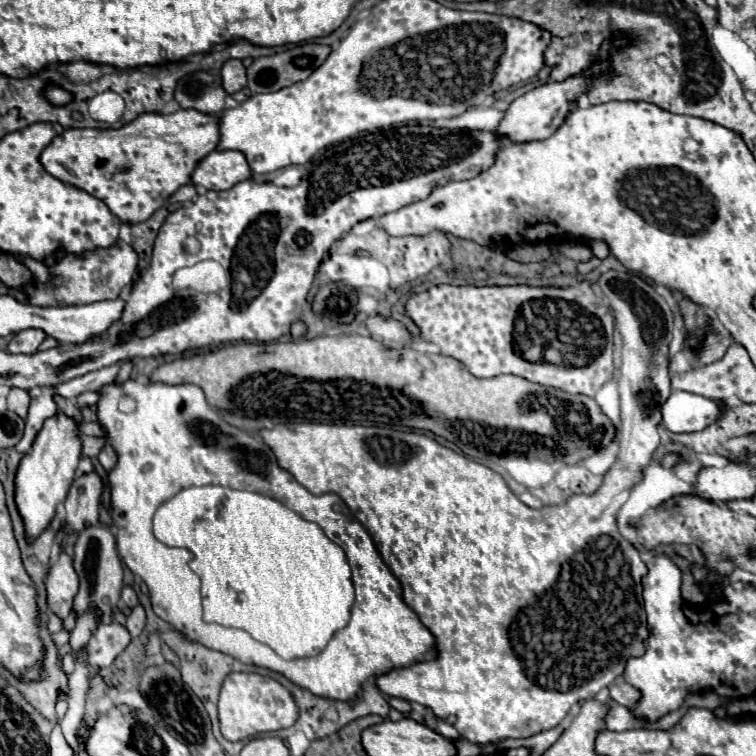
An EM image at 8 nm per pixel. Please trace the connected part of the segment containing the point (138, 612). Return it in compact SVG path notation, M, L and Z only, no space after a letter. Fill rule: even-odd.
M138 605L138 607L132 609L132 613L130 613L130 617L128 617L128 623L126 623L126 629L128 629L128 633L132 635L132 639L142 633L144 625L146 625L146 615L144 615L142 605Z

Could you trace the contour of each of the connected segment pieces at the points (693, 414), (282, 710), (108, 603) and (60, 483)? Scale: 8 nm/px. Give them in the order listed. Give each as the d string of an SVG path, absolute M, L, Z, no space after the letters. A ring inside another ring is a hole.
M674 391L660 405L662 427L672 433L700 431L720 417L718 401L686 391Z
M230 673L224 679L220 691L218 717L224 739L240 741L256 733L270 733L292 727L298 719L298 707L296 701L292 701L288 689L284 689L284 685L280 685L276 679L258 673Z
M94 525L94 527L84 529L72 549L72 561L74 561L74 571L78 575L78 593L74 595L72 613L76 613L80 617L90 609L90 605L94 605L100 611L96 621L112 623L112 617L116 611L114 607L118 607L118 603L120 603L122 565L116 555L114 535L110 533L110 529L106 529L104 525Z
M60 413L60 417L52 417L44 423L40 433L36 435L30 451L22 457L16 475L14 475L14 501L18 513L24 521L26 541L34 543L42 531L52 523L56 515L58 503L62 503L68 495L68 489L74 481L74 473L80 461L80 431L72 419Z

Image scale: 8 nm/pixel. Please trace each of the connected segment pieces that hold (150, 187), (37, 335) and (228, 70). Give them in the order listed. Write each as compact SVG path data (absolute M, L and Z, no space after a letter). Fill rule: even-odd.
M180 109L170 115L144 113L118 129L66 129L42 151L40 163L56 179L84 189L86 193L104 201L120 221L140 223L146 221L158 207L162 207L178 187L188 183L196 161L214 151L216 143L218 115L206 115L196 109Z
M26 329L16 333L8 343L8 353L24 353L32 355L38 351L38 345L44 341L46 333L40 333L38 329Z
M226 61L222 67L222 87L228 95L234 95L236 91L240 91L246 85L246 69L242 65L242 61Z

